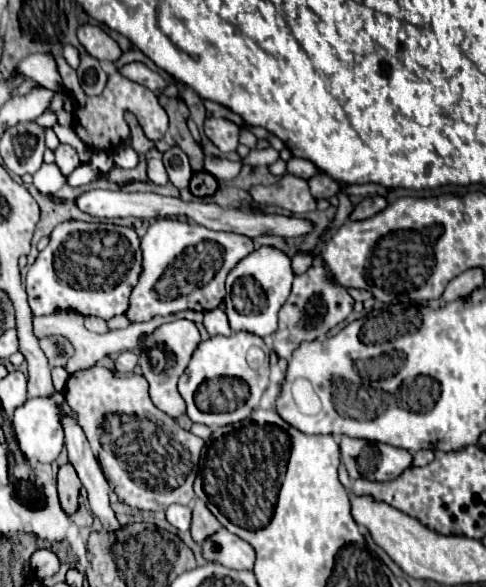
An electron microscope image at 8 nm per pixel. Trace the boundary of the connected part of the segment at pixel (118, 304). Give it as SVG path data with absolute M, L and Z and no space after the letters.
M69 219L51 231L49 245L27 271L29 307L37 307L37 315L71 309L81 315L113 319L127 313L131 287L139 281L139 271L143 271L143 251L141 237L133 227Z

